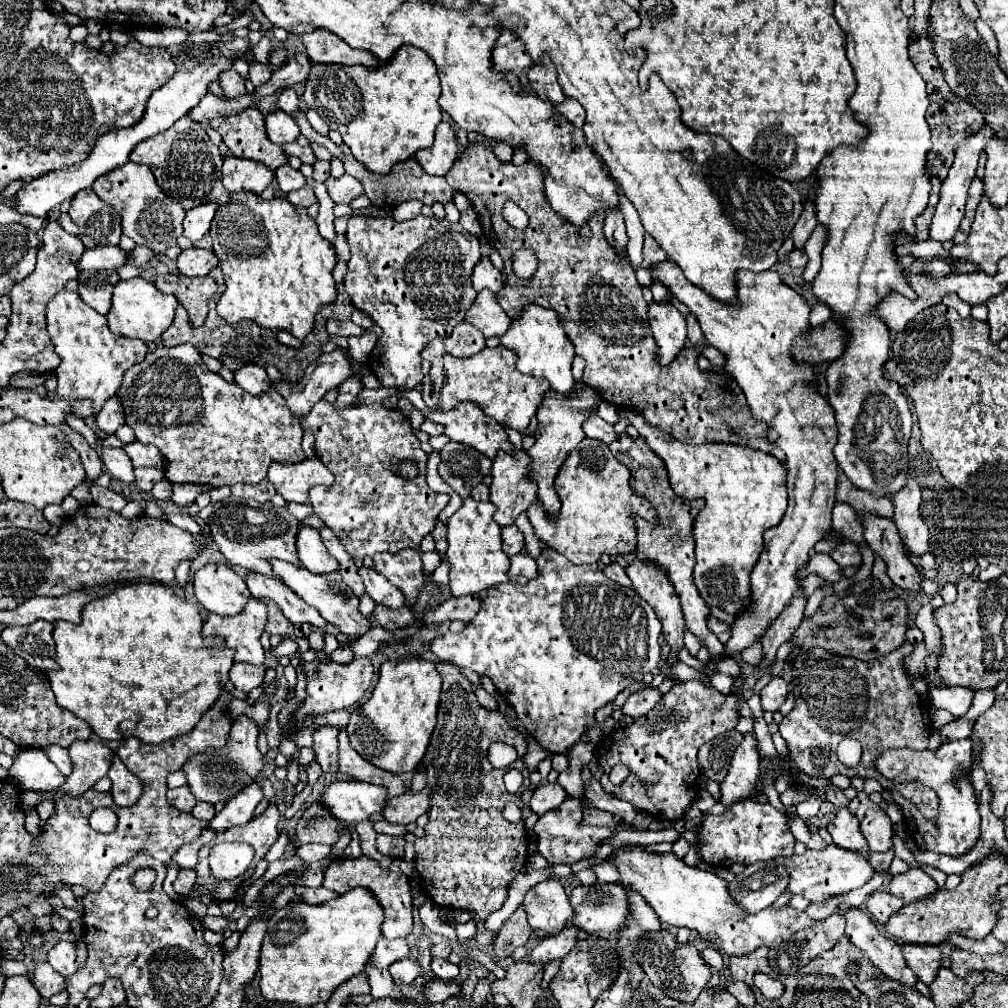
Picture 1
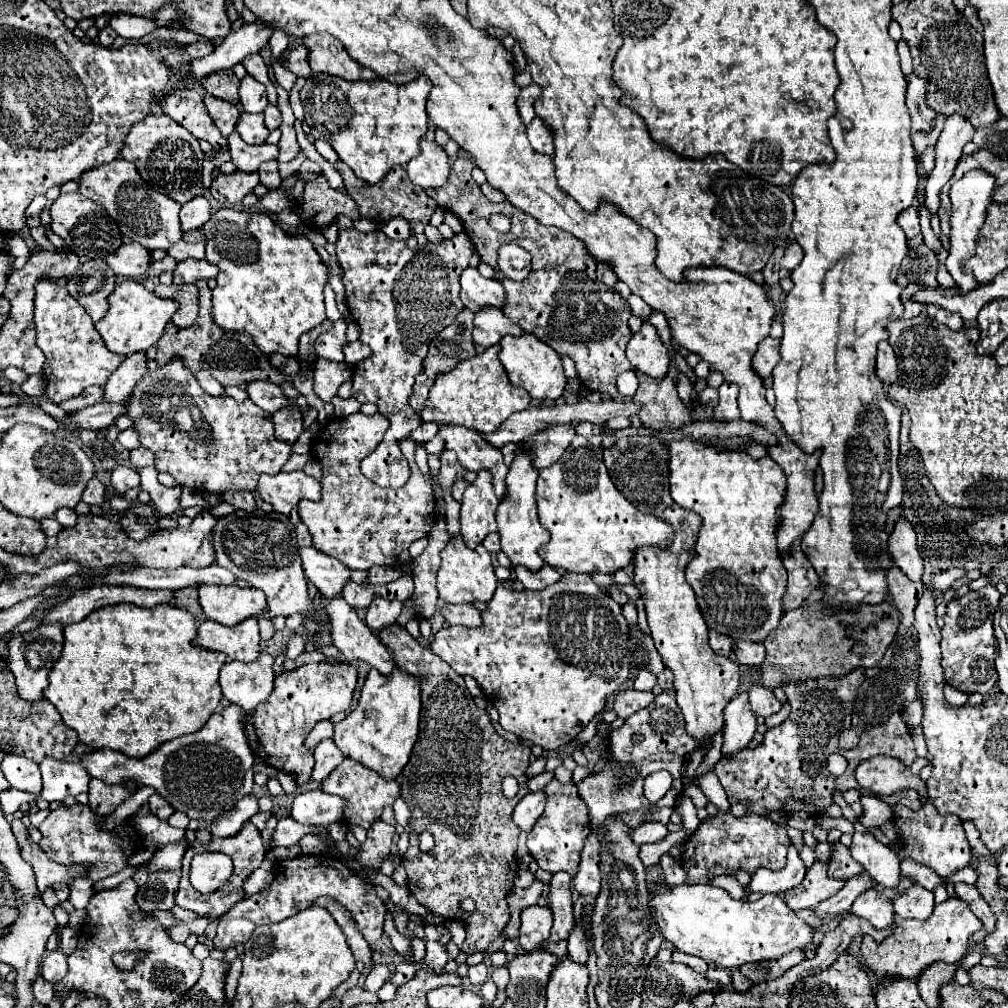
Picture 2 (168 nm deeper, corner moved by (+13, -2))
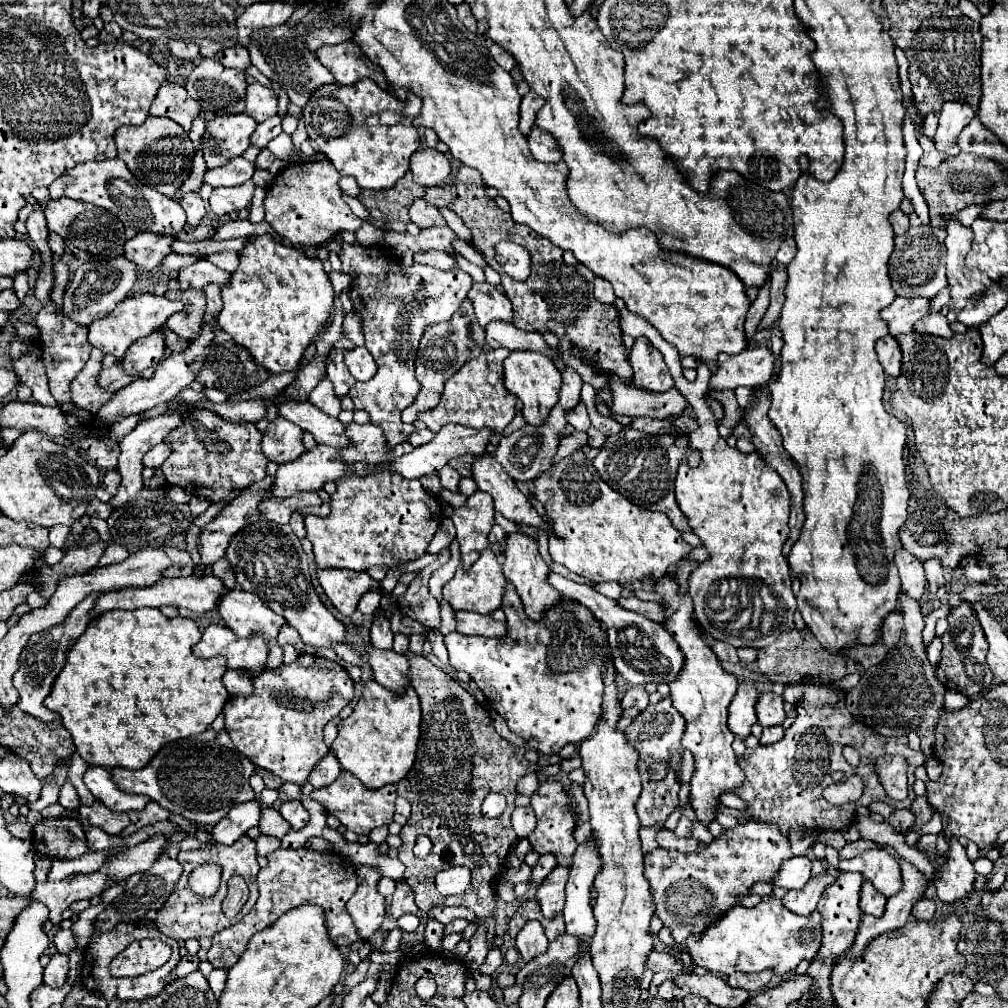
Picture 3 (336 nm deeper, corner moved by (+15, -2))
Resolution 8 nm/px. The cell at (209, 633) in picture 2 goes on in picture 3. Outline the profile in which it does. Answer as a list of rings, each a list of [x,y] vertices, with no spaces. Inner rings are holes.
[[[210,625],[206,627],[200,643],[192,649],[196,657],[226,657],[228,669],[244,671],[248,677],[258,677],[266,669],[268,645],[262,637],[252,635],[248,639],[238,639],[228,627]]]

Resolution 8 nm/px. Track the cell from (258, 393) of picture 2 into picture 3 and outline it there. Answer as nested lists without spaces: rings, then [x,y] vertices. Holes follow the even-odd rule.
[[[286,401],[284,405],[280,403],[278,407],[280,407],[278,413],[284,419],[296,423],[304,431],[310,431],[314,435],[316,443],[332,445],[336,449],[344,449],[344,445],[348,445],[348,435],[344,433],[344,425],[338,419],[322,413],[312,403],[308,403],[308,401],[302,401],[302,403]]]

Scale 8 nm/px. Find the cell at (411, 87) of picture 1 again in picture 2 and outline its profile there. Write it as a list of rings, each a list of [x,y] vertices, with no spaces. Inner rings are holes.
[[[312,73],[300,91],[302,105],[306,111],[304,123],[310,127],[310,135],[314,139],[328,141],[338,153],[340,161],[344,161],[356,173],[356,177],[364,179],[370,185],[378,183],[394,165],[404,165],[418,155],[420,151],[418,141],[426,135],[428,129],[428,117],[424,109],[428,95],[430,95],[428,77],[416,77],[410,83],[396,85],[384,79],[350,83],[342,77],[334,77],[328,73]]]

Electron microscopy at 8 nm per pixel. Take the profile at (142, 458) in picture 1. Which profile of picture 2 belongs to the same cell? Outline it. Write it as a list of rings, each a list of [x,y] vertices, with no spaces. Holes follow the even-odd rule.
[[[144,447],[132,449],[132,451],[130,451],[130,463],[134,463],[136,467],[148,467],[148,465],[154,465],[154,453],[150,453],[150,451],[144,449]]]

